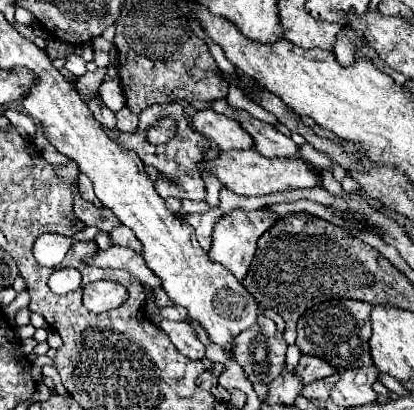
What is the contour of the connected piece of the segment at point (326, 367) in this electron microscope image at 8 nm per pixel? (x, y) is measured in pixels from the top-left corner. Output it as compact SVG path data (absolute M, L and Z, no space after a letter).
M302 356L296 366L296 376L302 380L302 384L326 378L330 374L334 374L334 368L316 356Z

